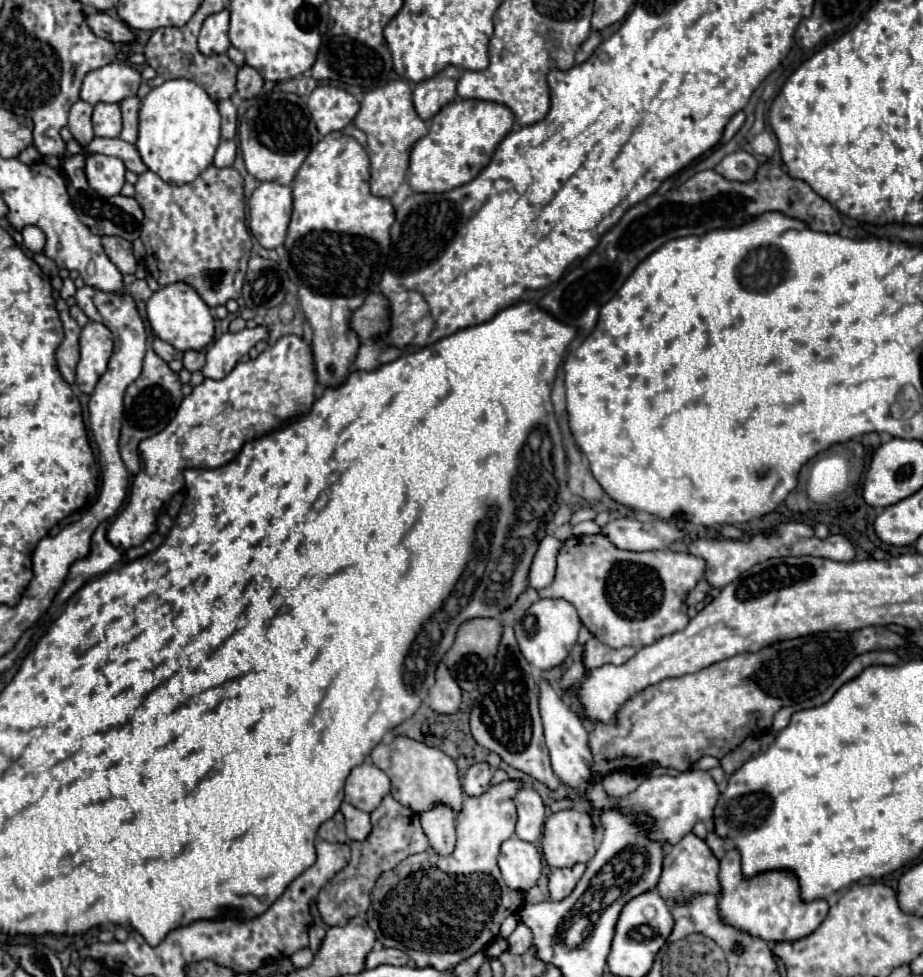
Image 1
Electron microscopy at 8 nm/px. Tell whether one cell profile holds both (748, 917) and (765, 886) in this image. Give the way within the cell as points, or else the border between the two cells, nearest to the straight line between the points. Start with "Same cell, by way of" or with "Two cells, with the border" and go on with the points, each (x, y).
Same cell, by way of (758, 902)

